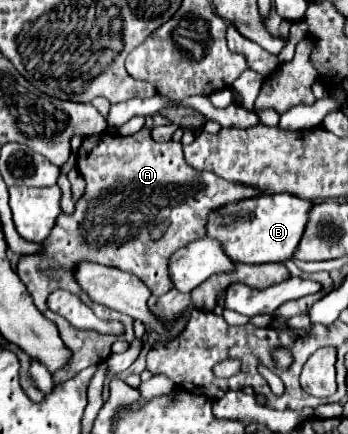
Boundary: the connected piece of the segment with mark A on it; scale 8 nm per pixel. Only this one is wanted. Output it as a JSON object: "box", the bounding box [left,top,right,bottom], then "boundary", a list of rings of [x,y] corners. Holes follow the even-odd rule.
{"box":[16,128,262,386],"boundary":[[[142,128],[134,136],[126,138],[110,132],[86,136],[78,150],[76,166],[86,180],[86,194],[76,202],[76,212],[72,216],[62,214],[54,232],[50,234],[50,240],[44,242],[44,252],[38,256],[20,258],[16,268],[20,280],[34,298],[36,308],[42,314],[46,310],[46,318],[58,324],[64,346],[73,351],[66,368],[53,374],[52,380],[56,386],[70,380],[88,366],[104,362],[110,356],[110,346],[114,340],[134,340],[134,332],[108,336],[96,330],[78,330],[62,320],[58,314],[50,312],[50,308],[46,306],[46,298],[58,288],[70,290],[76,296],[86,298],[86,292],[82,292],[82,288],[78,288],[78,284],[74,284],[72,280],[74,262],[90,260],[104,266],[116,266],[120,270],[132,272],[136,278],[146,282],[152,294],[166,294],[174,286],[168,276],[170,256],[188,242],[206,236],[208,214],[230,202],[240,202],[262,194],[262,190],[254,186],[230,182],[212,172],[200,172],[192,168],[182,156],[182,144],[174,140],[156,142],[150,128]],[[132,202],[136,206],[136,212],[132,212]],[[152,206],[158,208],[158,220],[152,220]],[[162,218],[170,218],[172,224],[162,240],[152,242],[148,238],[148,232]],[[128,232],[134,232],[134,236],[128,236]],[[122,236],[126,238],[120,240]]]}

